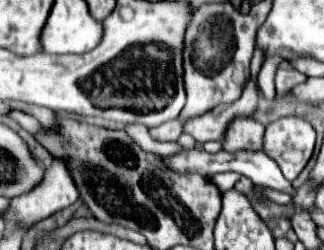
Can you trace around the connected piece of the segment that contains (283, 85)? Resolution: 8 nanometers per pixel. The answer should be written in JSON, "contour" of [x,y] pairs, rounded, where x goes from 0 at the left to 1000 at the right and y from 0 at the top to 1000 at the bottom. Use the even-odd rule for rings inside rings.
{"contour":[[[855,280],[855,304],[849,304],[855,368],[886,368],[886,360],[935,336],[935,320],[948,320],[948,304],[917,280]]]}

